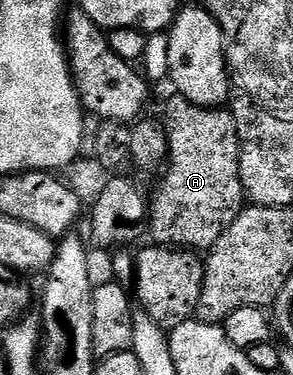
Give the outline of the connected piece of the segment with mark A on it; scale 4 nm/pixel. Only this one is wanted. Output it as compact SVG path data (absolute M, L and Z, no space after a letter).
M173 95L163 124L169 140L169 158L160 178L161 186L153 197L151 193L147 205L148 232L153 232L152 240L162 247L208 251L243 208L237 121L228 108L199 107L185 97Z

